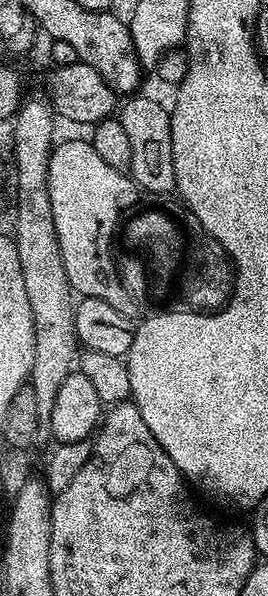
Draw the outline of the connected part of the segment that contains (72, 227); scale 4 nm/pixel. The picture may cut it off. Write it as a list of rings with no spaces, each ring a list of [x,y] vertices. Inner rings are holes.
[[[68,139],[65,143],[57,142],[48,159],[48,192],[50,193],[50,213],[54,213],[54,229],[58,233],[58,245],[62,249],[62,264],[65,266],[69,285],[77,296],[86,299],[106,301],[106,305],[114,305],[118,313],[135,316],[136,299],[124,296],[120,287],[125,280],[119,275],[118,263],[108,263],[108,231],[112,231],[112,223],[116,223],[116,211],[124,207],[124,203],[134,198],[133,180],[125,172],[110,169],[98,153],[94,153],[91,142],[84,139]]]

